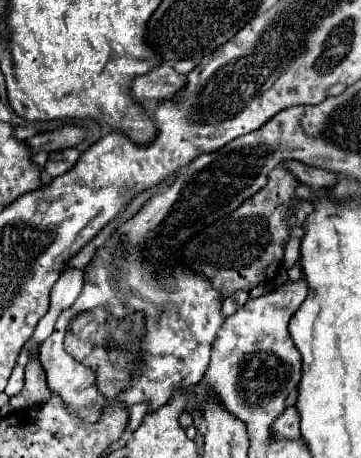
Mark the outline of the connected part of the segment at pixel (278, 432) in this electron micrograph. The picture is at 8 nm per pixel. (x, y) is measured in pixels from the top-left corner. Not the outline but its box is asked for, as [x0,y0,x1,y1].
[273,406,299,440]

